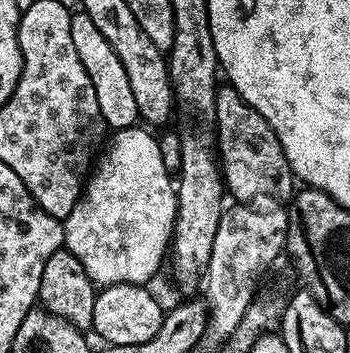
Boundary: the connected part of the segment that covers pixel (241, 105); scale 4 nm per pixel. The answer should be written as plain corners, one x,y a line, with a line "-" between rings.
230,84
217,89
214,112
214,146
218,151
219,169
227,193
233,194
237,203
252,204
264,200
267,194
276,194
279,190
291,191
293,179
288,161
274,128
270,128
267,120
253,106
246,104
246,100
242,100
240,93

